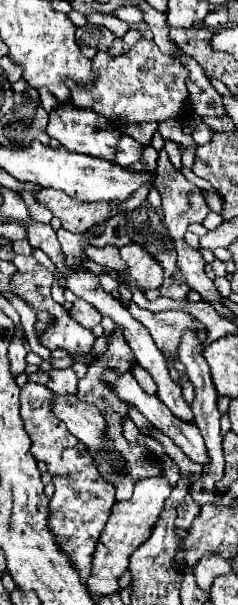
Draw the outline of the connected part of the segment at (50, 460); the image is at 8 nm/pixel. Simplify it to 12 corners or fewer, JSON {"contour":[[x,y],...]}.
{"contour":[[21,387],[31,455],[53,475],[49,529],[85,583],[115,505],[89,451]]}

